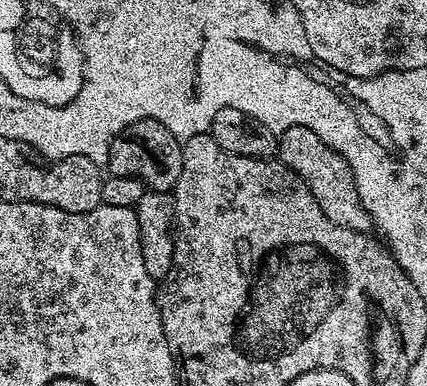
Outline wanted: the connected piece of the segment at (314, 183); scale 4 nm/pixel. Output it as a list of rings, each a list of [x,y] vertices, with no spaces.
[[[292,126],[280,131],[276,157],[284,166],[291,168],[291,172],[295,172],[303,184],[307,184],[311,196],[315,196],[315,204],[323,208],[323,216],[327,216],[327,220],[364,234],[374,229],[373,217],[359,200],[359,188],[355,188],[355,176],[351,176],[347,160],[343,160],[335,148],[323,144],[323,140],[319,140],[311,128]]]

